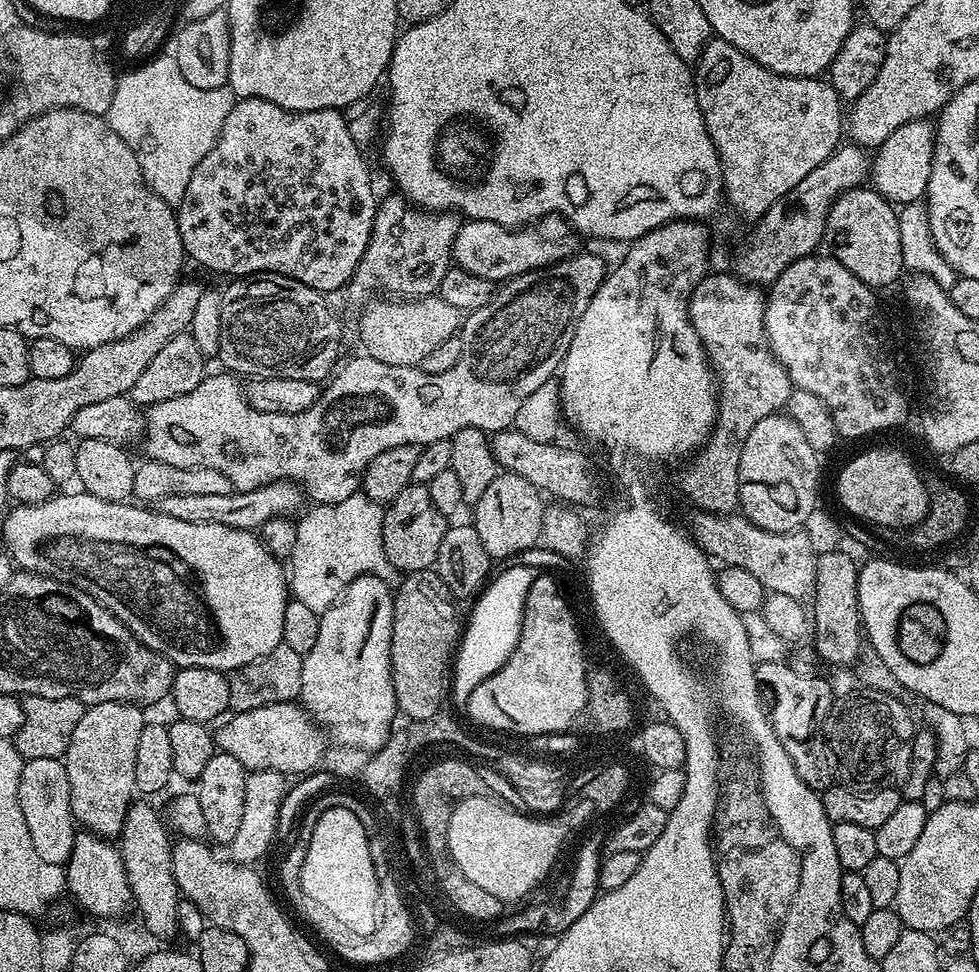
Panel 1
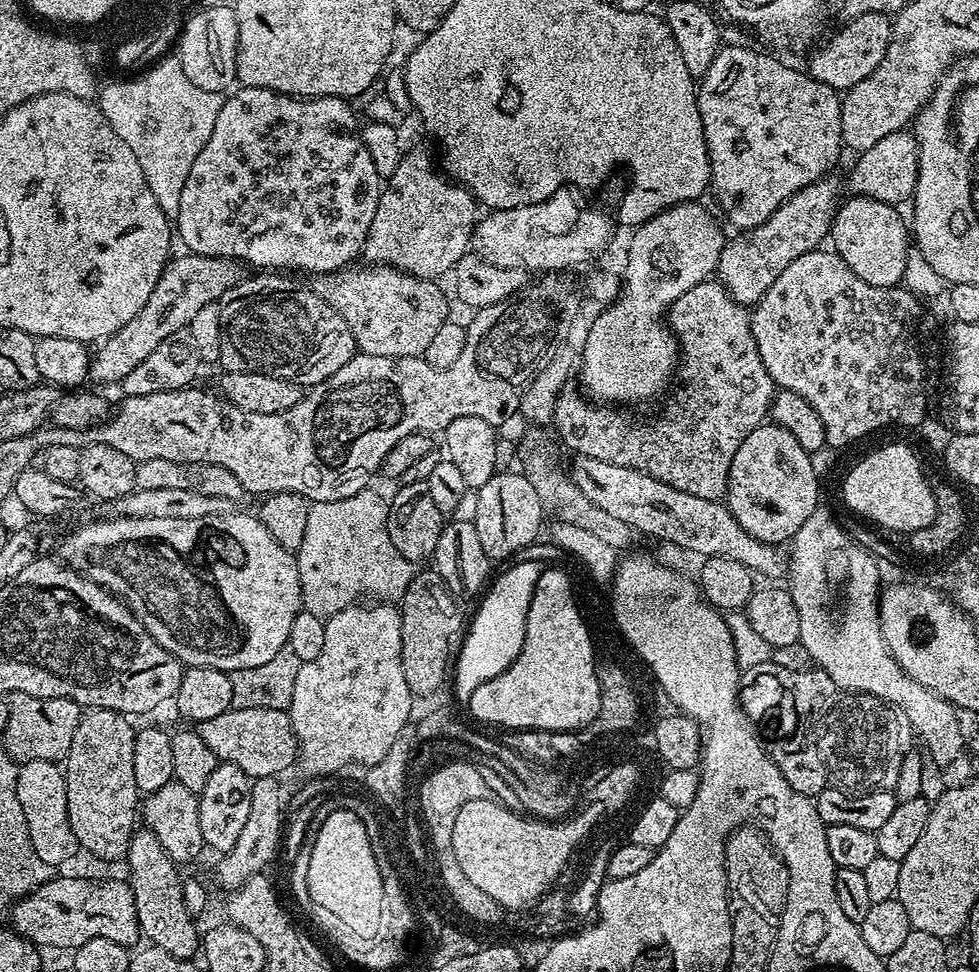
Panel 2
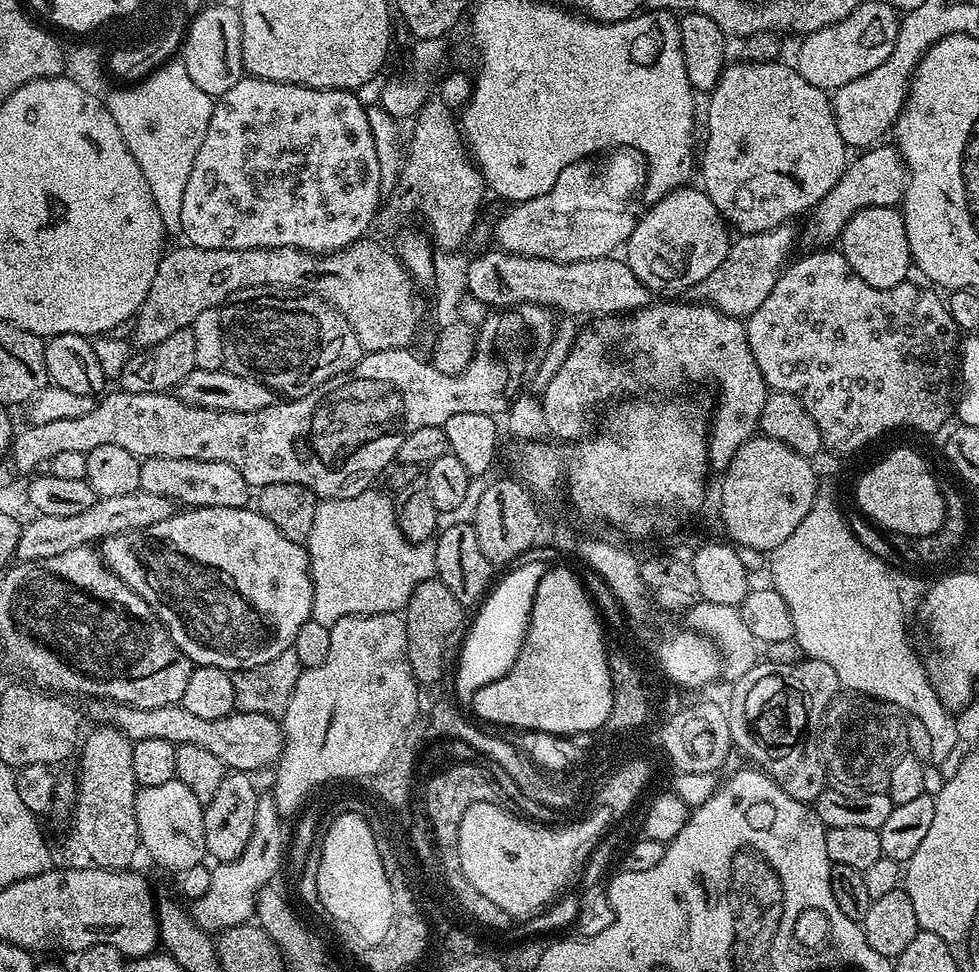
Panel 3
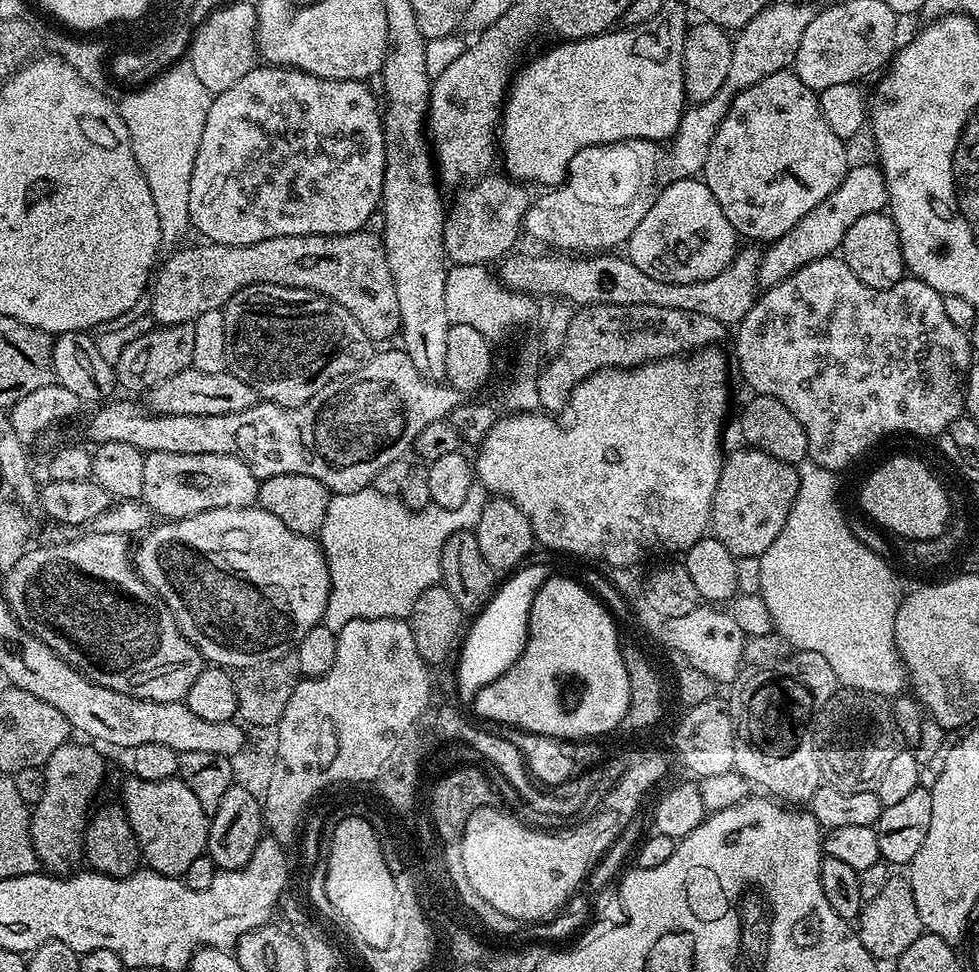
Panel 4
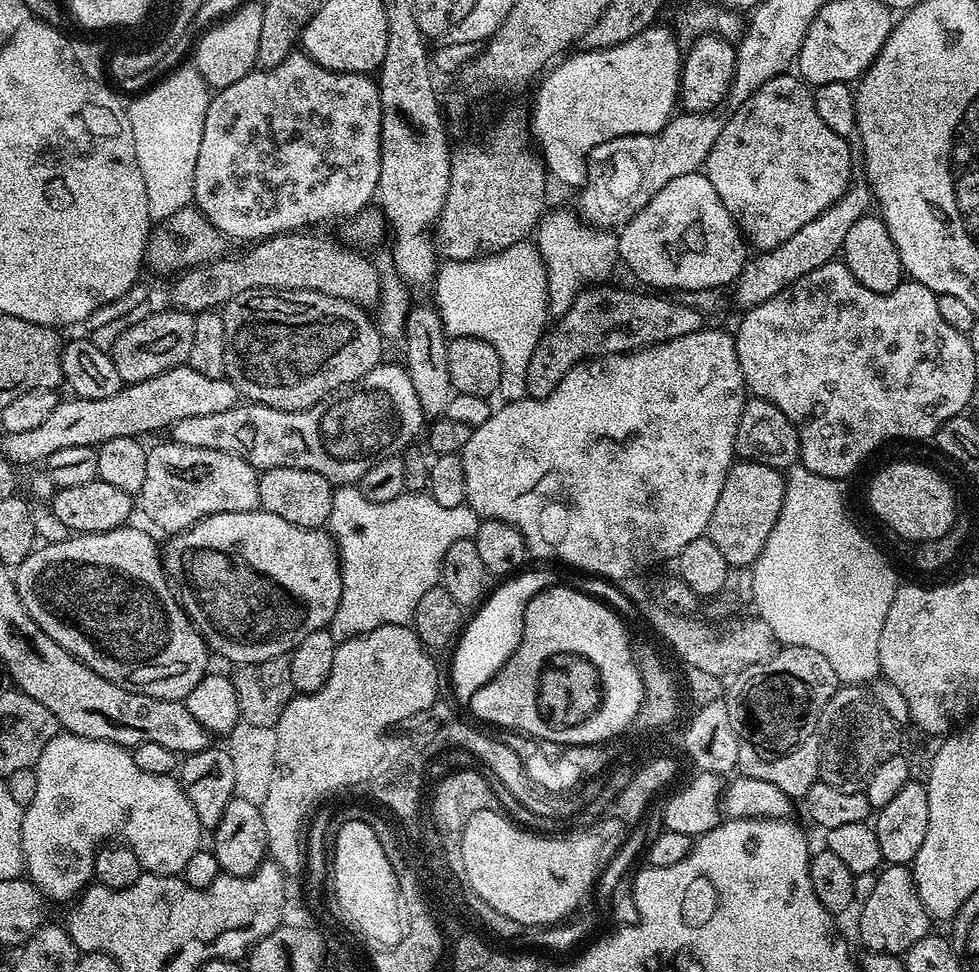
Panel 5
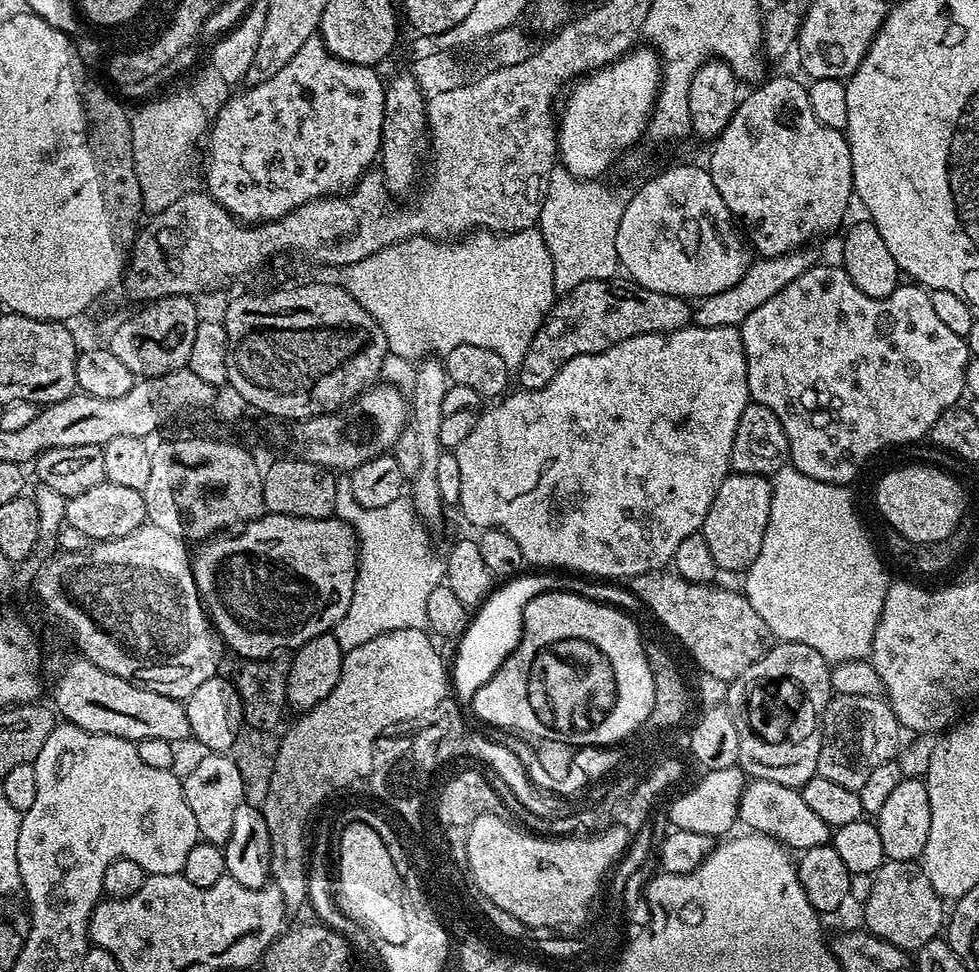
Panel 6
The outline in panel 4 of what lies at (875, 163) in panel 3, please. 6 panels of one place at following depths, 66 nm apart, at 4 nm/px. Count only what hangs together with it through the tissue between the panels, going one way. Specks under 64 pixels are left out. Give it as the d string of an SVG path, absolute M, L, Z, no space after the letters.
M875 163L860 164L849 167L846 178L798 222L798 226L790 226L782 238L773 240L763 249L760 257L760 269L758 270L758 284L761 289L772 288L778 282L790 278L802 266L810 262L818 262L822 258L840 252L840 244L846 238L846 230L871 212L883 212L888 206L888 187L884 181L879 167Z

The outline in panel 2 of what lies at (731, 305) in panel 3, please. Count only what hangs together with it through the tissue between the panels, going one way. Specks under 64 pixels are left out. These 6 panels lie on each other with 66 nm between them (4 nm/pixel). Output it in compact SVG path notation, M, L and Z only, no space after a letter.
M829 174L815 180L785 204L780 204L764 224L737 231L733 240L732 237L725 239L715 275L732 295L734 302L755 306L764 297L766 290L774 286L778 274L782 274L782 270L794 262L794 258L817 251L823 245L820 243L829 239L832 219L836 217L838 201L841 199L840 188L842 192L841 181L839 184L834 177Z

